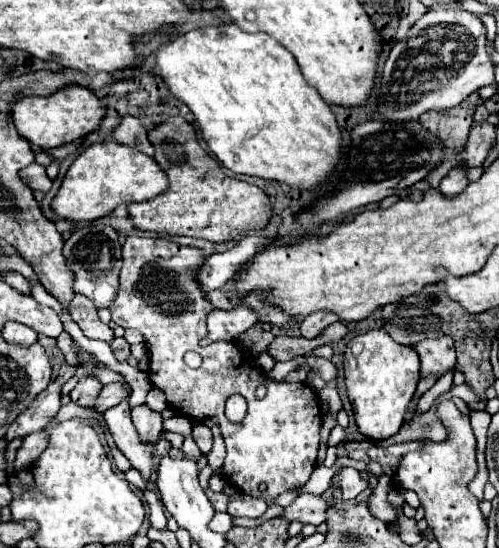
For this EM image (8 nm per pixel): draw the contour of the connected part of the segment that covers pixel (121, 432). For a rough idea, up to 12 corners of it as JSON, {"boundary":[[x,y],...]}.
{"boundary":[[129,402],[103,416],[117,448],[149,484],[157,442],[141,442]]}

